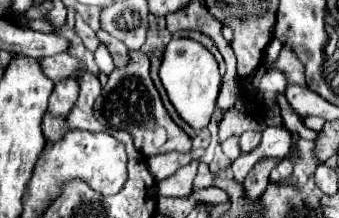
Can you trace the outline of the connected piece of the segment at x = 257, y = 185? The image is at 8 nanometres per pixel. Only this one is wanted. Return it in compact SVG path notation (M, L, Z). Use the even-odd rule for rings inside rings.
M266 159L266 161L260 161L254 165L254 169L246 175L246 179L242 181L242 189L244 189L244 195L248 199L258 199L266 187L268 187L268 175L272 171L272 167L276 167L280 159Z

